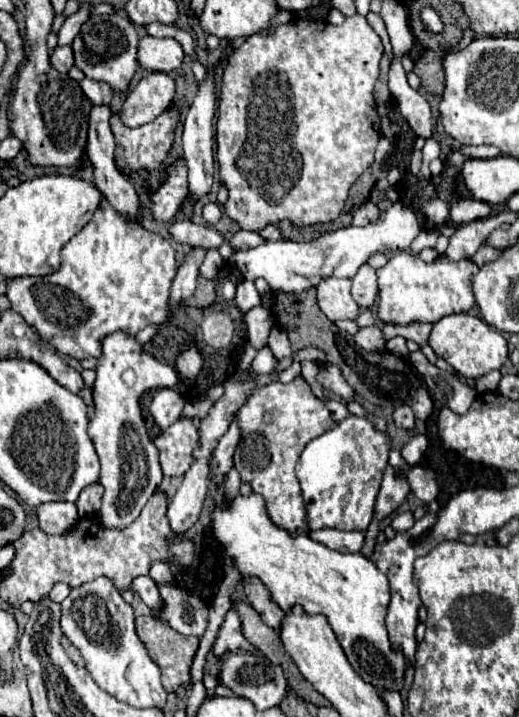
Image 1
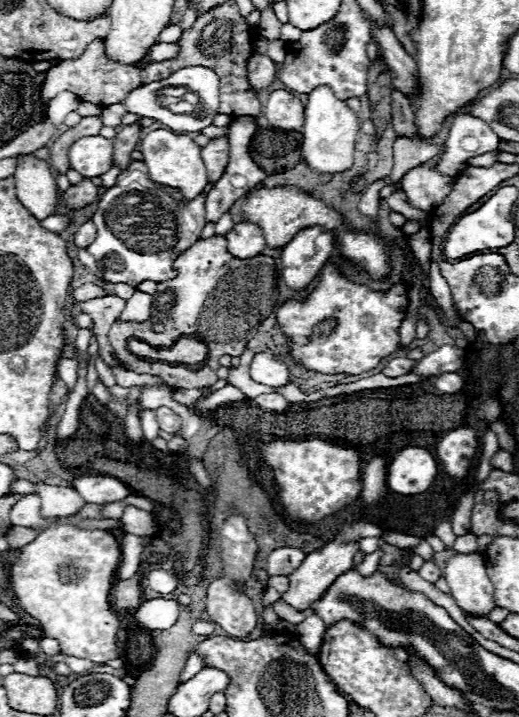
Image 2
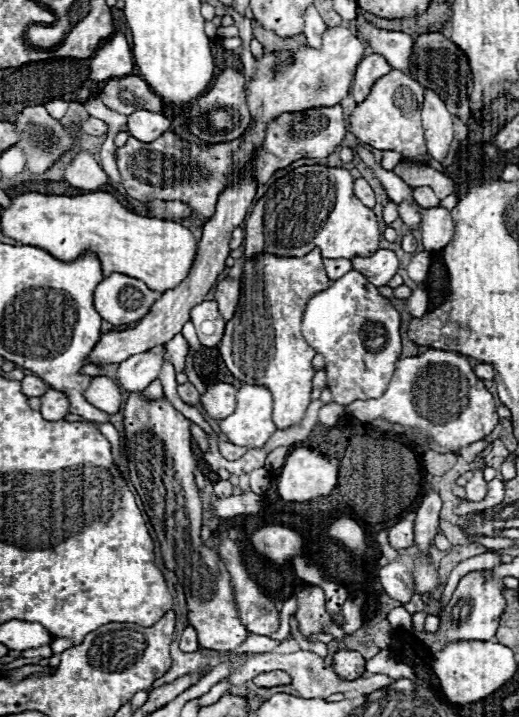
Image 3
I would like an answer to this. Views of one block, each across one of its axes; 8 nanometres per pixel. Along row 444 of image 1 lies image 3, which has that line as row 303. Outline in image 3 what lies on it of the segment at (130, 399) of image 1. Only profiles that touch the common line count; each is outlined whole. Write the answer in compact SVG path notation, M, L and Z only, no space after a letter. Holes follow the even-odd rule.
M114 272L96 286L94 306L106 322L122 326L142 320L158 296L160 294L148 290L144 282Z

